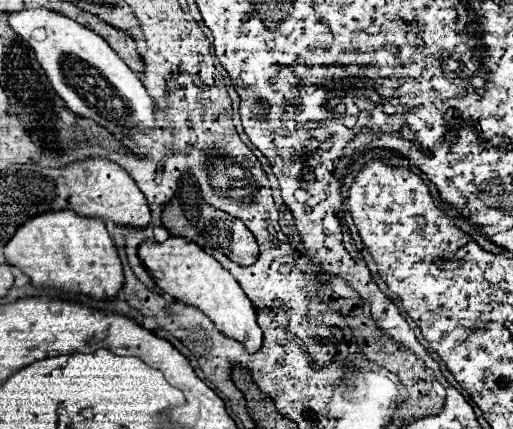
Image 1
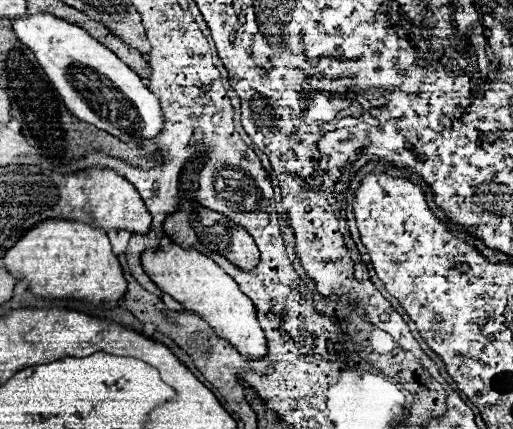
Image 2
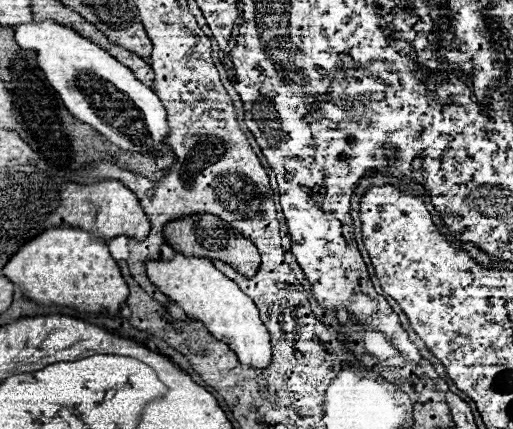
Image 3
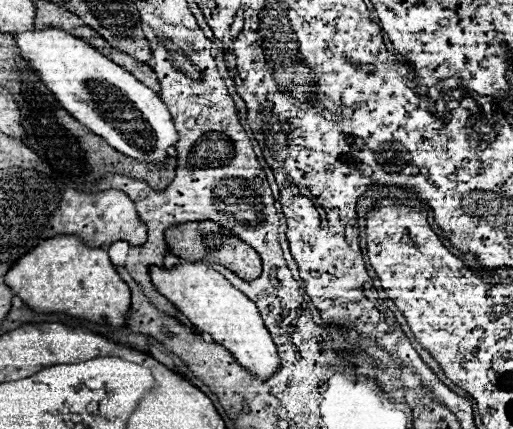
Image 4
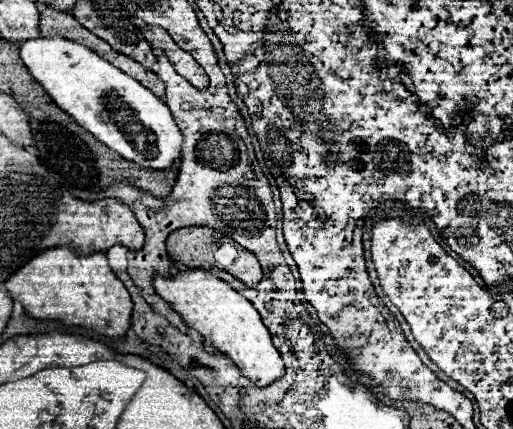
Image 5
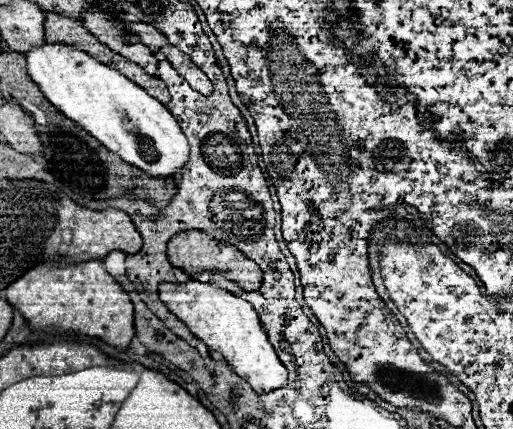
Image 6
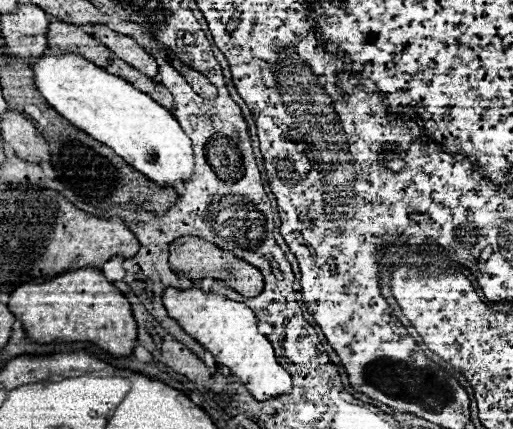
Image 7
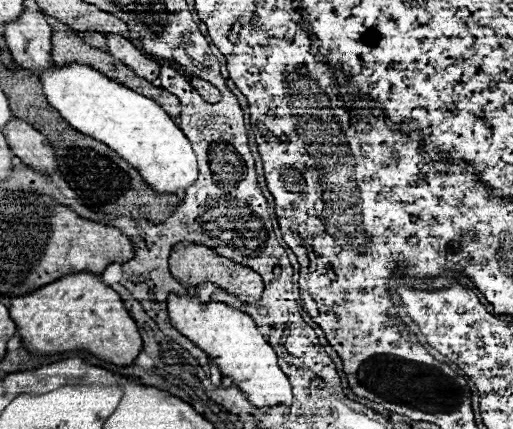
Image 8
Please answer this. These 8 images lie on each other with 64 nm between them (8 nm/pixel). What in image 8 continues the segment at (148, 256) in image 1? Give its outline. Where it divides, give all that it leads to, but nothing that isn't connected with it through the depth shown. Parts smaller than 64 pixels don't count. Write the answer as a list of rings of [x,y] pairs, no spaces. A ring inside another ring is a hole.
[[[168,296],[168,314],[174,324],[186,338],[200,346],[210,360],[216,362],[224,376],[230,376],[234,384],[248,396],[258,408],[290,404],[292,388],[288,376],[280,370],[276,362],[276,352],[270,344],[264,344],[264,336],[258,334],[254,320],[238,312],[238,308],[222,302],[202,302],[196,296]]]

